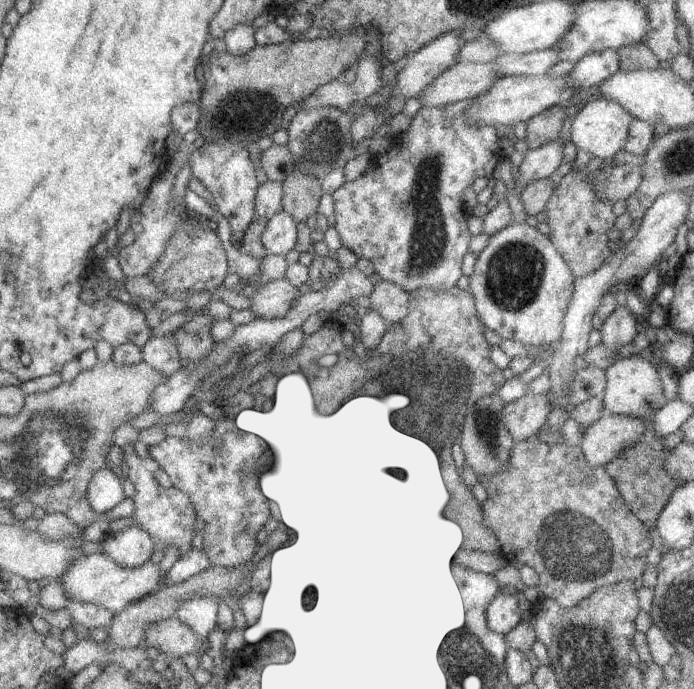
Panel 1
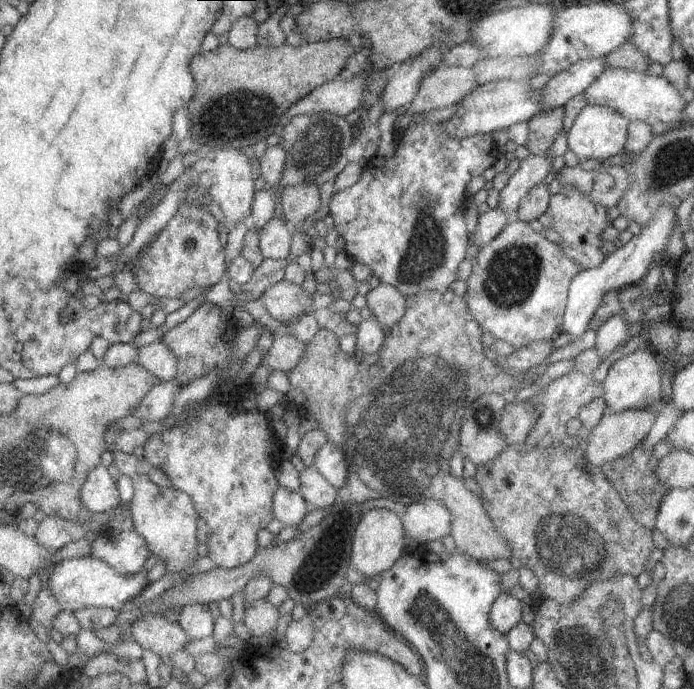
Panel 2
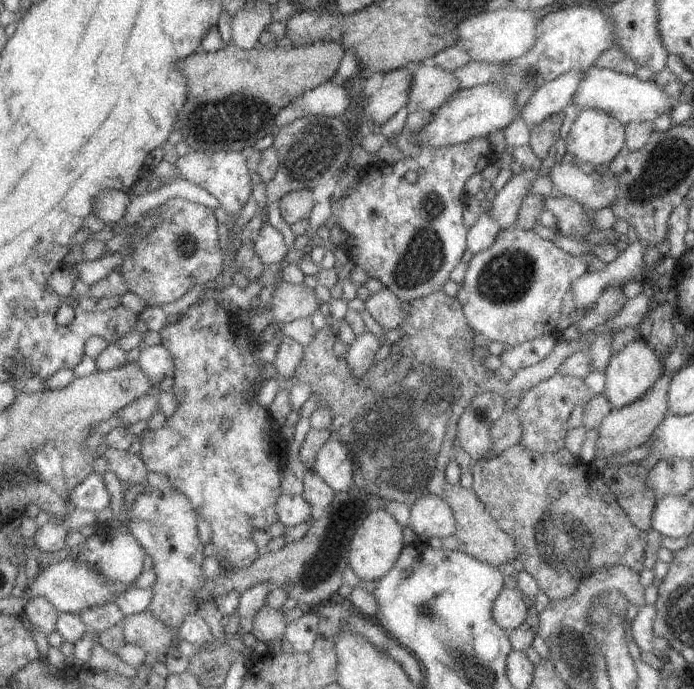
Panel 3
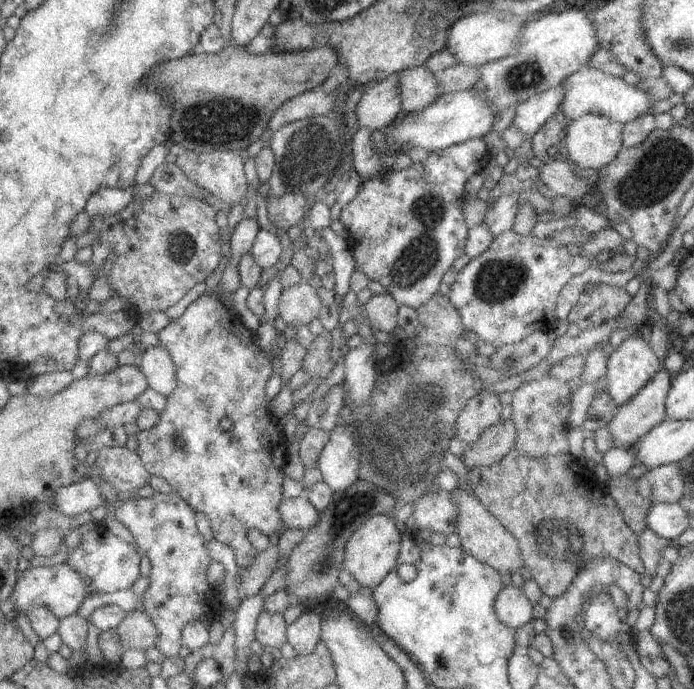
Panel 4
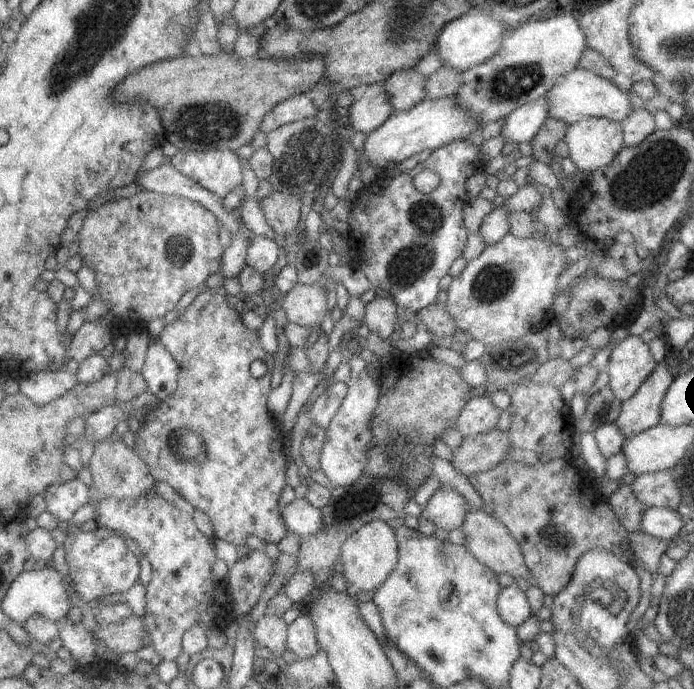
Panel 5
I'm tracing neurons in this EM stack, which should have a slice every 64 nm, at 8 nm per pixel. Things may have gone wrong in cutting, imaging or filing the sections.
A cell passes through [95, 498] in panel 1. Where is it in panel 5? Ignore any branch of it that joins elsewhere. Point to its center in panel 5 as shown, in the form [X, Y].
[63, 499]

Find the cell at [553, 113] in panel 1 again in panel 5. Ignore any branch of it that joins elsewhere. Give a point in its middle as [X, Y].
[552, 133]

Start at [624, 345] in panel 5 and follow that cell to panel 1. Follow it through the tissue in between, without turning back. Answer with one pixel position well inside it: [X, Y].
[633, 388]

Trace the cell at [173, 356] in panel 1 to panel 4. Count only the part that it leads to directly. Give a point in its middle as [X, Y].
[158, 364]

